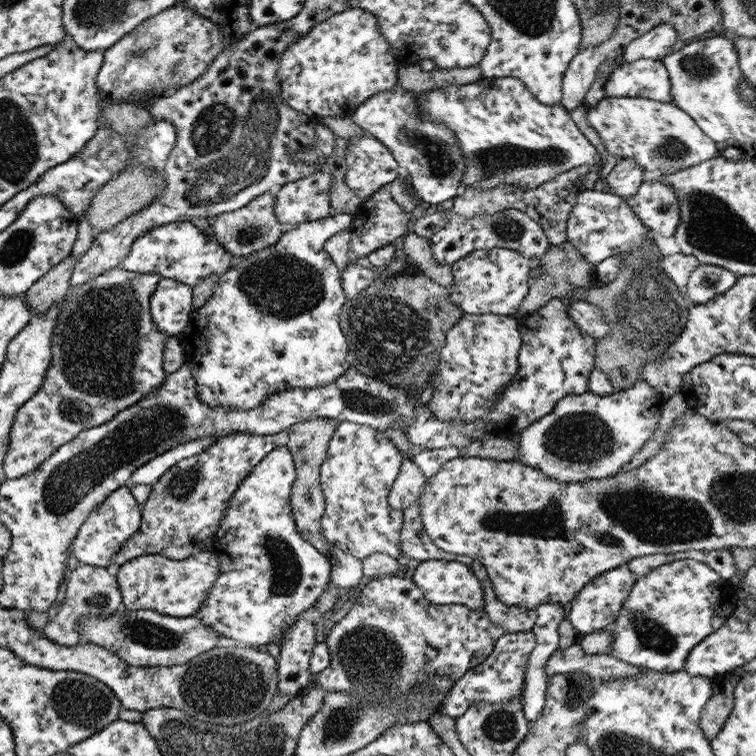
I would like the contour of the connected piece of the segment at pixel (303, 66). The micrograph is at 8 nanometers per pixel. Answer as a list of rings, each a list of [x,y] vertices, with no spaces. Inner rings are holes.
[[[346,8],[316,24],[280,57],[278,80],[282,100],[313,119],[351,117],[376,92],[388,92],[399,82],[398,60],[382,36],[376,16],[360,8]]]

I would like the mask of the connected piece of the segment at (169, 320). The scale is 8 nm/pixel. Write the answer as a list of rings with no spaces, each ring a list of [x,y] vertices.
[[[161,278],[150,300],[152,321],[162,333],[177,336],[191,318],[192,287],[179,280]]]

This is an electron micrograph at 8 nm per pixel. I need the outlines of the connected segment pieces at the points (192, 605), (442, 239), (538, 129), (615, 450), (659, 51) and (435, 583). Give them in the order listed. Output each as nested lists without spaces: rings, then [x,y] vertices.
[[[208,550],[182,560],[172,560],[158,553],[136,556],[114,571],[122,593],[122,607],[131,611],[146,609],[161,615],[186,618],[195,615],[200,605],[204,604],[210,587],[220,575],[220,564]]]
[[[506,208],[493,215],[476,215],[476,217],[464,217],[458,213],[450,213],[447,224],[430,240],[430,249],[434,260],[438,264],[450,264],[458,262],[460,258],[474,250],[492,248],[510,248],[520,252],[524,258],[542,258],[550,241],[545,236],[542,228],[521,210]]]
[[[514,77],[486,79],[472,84],[446,85],[416,93],[420,118],[444,124],[456,134],[465,172],[461,184],[490,191],[502,184],[533,190],[564,172],[585,166],[592,171],[604,158],[578,129],[562,104],[542,104]]]
[[[640,380],[636,381],[632,387],[620,389],[608,396],[600,396],[590,391],[580,395],[566,395],[556,403],[550,414],[542,416],[518,432],[517,436],[508,439],[518,446],[516,461],[532,468],[540,468],[552,480],[570,484],[570,482],[605,479],[606,476],[620,472],[636,452],[650,440],[651,433],[654,433],[654,429],[658,427],[666,400],[648,382]]]
[[[664,22],[635,38],[625,47],[624,61],[632,62],[640,59],[663,59],[673,50],[677,41],[677,32],[672,24]]]
[[[424,560],[411,577],[430,604],[464,604],[472,610],[484,610],[484,589],[480,579],[465,564],[447,560]]]

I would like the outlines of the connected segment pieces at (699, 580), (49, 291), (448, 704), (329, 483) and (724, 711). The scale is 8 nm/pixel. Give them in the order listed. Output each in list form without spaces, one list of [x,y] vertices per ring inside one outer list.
[[[682,559],[668,564],[662,565],[650,573],[644,575],[643,577],[636,578],[636,583],[632,585],[632,591],[630,595],[626,597],[626,601],[622,603],[620,611],[618,611],[618,617],[616,621],[610,627],[612,632],[614,632],[614,638],[612,641],[611,656],[614,656],[617,660],[622,660],[626,664],[636,666],[638,668],[650,669],[656,672],[678,672],[683,671],[687,657],[690,655],[692,648],[695,648],[704,638],[710,636],[713,632],[716,632],[730,616],[732,612],[736,610],[737,602],[739,598],[736,594],[736,588],[734,584],[731,583],[730,579],[722,578],[715,570],[709,567],[709,565],[704,564],[703,562],[698,562],[695,559]]]
[[[70,255],[52,267],[46,275],[37,280],[25,293],[23,300],[30,308],[32,316],[44,314],[48,308],[62,303],[69,293],[70,276],[74,270],[75,264],[80,260],[74,255]]]
[[[508,632],[500,636],[491,656],[483,664],[468,670],[448,693],[438,712],[454,720],[466,713],[472,704],[499,704],[522,695],[525,687],[526,663],[536,646],[536,636],[528,632]]]
[[[348,421],[336,426],[320,466],[320,486],[326,503],[320,524],[328,543],[360,560],[374,553],[394,558],[403,554],[400,531],[404,511],[392,508],[387,499],[403,459],[386,432]]]
[[[738,668],[731,673],[724,673],[712,681],[713,693],[703,709],[700,727],[711,741],[722,730],[722,726],[734,709],[734,686],[745,676],[745,670]]]

